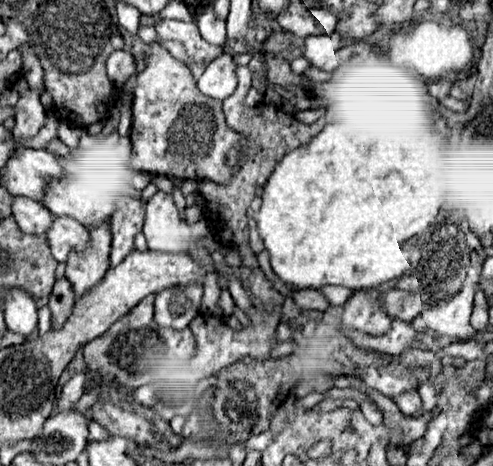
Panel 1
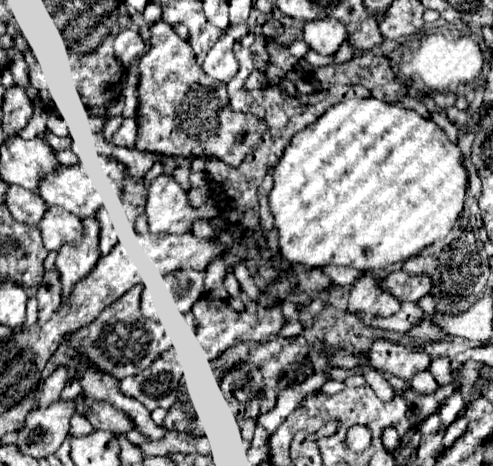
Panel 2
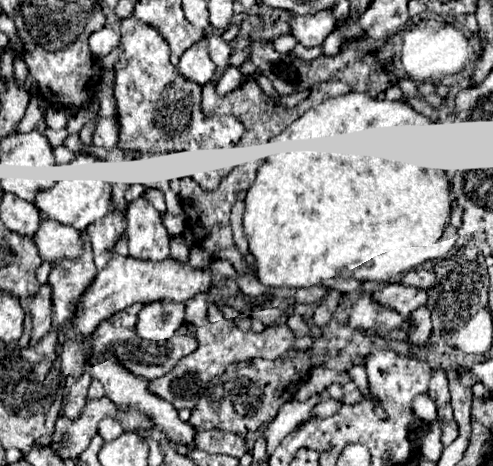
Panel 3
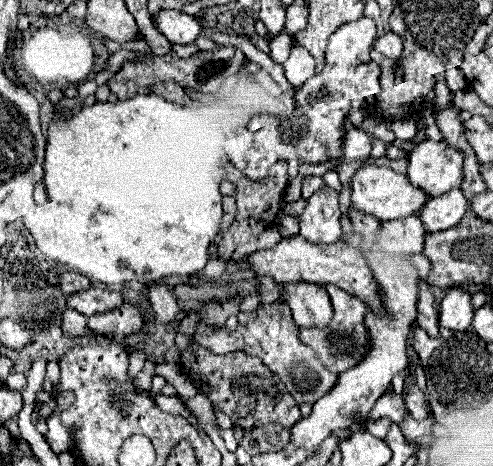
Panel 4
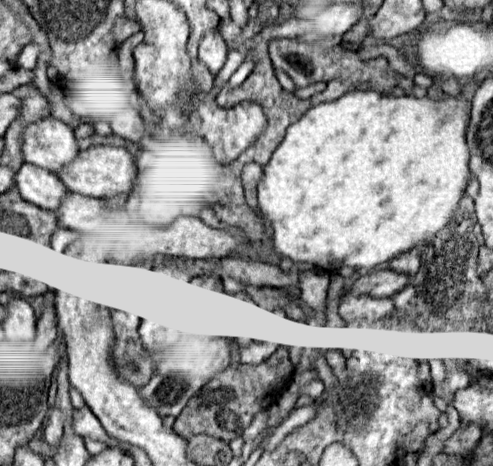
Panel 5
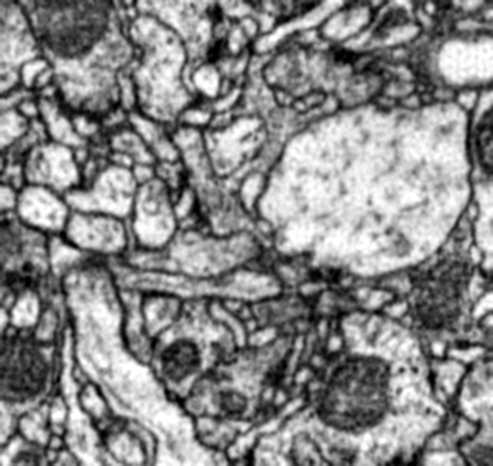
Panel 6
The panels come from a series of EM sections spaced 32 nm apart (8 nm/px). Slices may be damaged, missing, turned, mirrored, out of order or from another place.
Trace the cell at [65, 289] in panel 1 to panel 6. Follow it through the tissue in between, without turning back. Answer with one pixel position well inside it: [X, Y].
[47, 326]

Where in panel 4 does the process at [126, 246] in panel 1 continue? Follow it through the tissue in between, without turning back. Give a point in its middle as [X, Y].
[363, 225]

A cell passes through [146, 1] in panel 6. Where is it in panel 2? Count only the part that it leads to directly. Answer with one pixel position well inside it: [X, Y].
[202, 35]

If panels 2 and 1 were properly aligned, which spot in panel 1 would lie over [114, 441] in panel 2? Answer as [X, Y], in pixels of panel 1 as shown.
[132, 447]

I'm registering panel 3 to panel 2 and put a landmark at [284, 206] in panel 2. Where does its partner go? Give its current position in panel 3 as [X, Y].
[256, 230]

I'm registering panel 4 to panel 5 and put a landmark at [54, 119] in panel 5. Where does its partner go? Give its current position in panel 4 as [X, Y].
[427, 143]

